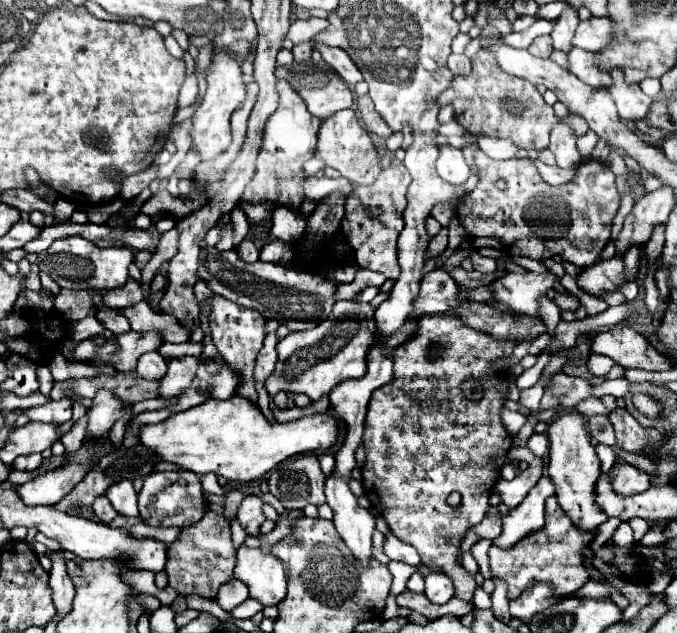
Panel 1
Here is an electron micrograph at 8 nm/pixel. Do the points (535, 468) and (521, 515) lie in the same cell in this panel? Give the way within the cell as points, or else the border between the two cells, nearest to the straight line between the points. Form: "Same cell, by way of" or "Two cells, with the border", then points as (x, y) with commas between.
Two cells, with the border (510, 509), (516, 508), (518, 504), (524, 501), (528, 492), (540, 481), (543, 473), (546, 472)

